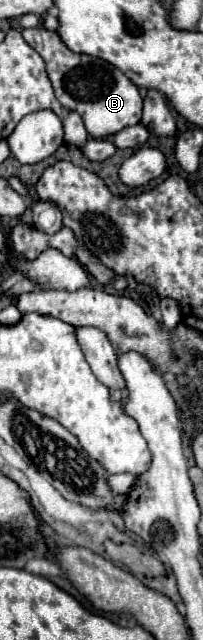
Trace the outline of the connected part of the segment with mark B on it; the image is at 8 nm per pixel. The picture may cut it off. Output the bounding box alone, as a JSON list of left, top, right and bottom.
[22,27,142,139]

